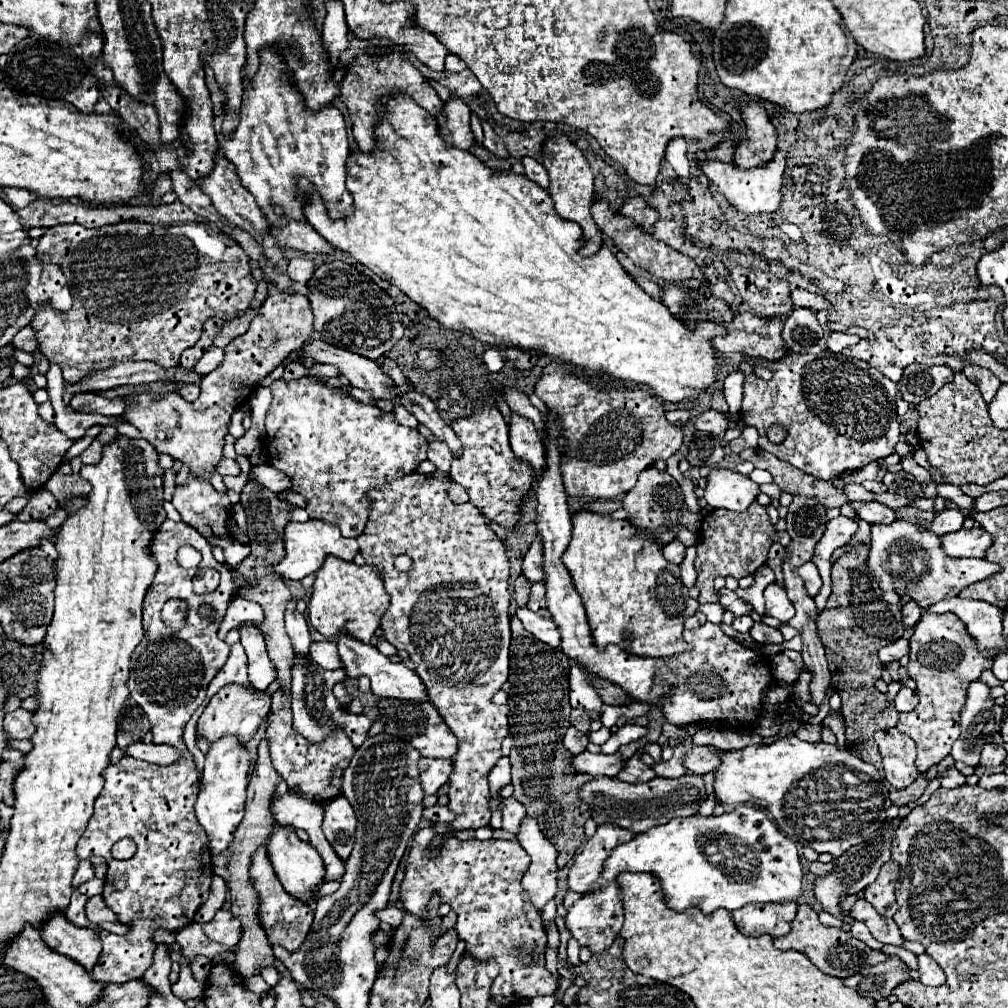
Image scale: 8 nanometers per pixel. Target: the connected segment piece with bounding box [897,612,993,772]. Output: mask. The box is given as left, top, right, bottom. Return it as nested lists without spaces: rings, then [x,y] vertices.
[[[925,612],[921,616],[921,620],[915,626],[915,634],[911,638],[911,652],[909,652],[909,664],[907,664],[907,674],[917,682],[917,696],[919,696],[919,704],[913,712],[909,714],[901,714],[897,728],[903,730],[905,734],[909,734],[913,738],[913,742],[917,744],[917,768],[919,772],[927,772],[931,766],[939,764],[945,756],[951,754],[951,744],[955,742],[955,738],[959,738],[961,728],[959,728],[959,714],[965,706],[965,698],[967,698],[967,686],[977,680],[981,676],[983,670],[991,668],[991,660],[985,660],[975,642],[971,640],[971,636],[967,634],[967,628],[963,626],[963,622],[959,618],[955,618],[955,614],[947,612],[947,614],[931,614]]]

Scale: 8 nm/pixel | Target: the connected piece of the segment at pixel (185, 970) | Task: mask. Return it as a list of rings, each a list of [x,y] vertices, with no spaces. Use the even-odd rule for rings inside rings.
[[[177,942],[173,944],[173,950],[180,954],[179,964],[181,966],[181,976],[179,976],[179,982],[173,984],[173,992],[181,998],[181,1000],[191,1000],[191,998],[199,998],[203,994],[203,986],[193,978],[189,966],[186,964],[186,959],[181,952],[181,948]]]

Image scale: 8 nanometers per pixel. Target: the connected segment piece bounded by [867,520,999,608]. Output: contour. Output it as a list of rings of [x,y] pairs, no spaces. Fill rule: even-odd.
[[[895,520],[893,524],[873,524],[871,526],[871,552],[867,558],[867,566],[875,576],[879,588],[883,592],[895,590],[899,596],[909,596],[921,608],[929,608],[939,600],[947,600],[957,596],[963,588],[981,582],[985,578],[995,576],[999,566],[995,562],[979,560],[979,558],[951,558],[943,554],[939,546],[939,536],[931,534],[929,528],[921,528],[907,520]],[[919,552],[925,556],[927,572],[917,574],[915,562],[919,562]]]

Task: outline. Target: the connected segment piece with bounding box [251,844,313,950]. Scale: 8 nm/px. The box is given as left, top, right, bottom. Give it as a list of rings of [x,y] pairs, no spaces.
[[[265,844],[259,846],[259,850],[255,850],[255,854],[251,856],[251,880],[255,884],[255,890],[259,892],[259,898],[261,898],[259,918],[261,918],[261,924],[265,928],[267,936],[269,936],[269,944],[271,946],[279,944],[287,950],[297,950],[311,928],[313,910],[283,890],[281,882],[275,878],[275,870],[271,870],[271,862],[267,862],[267,846]]]

